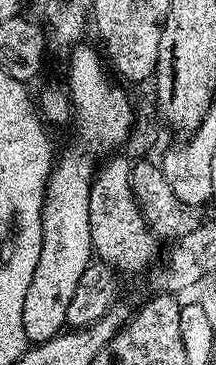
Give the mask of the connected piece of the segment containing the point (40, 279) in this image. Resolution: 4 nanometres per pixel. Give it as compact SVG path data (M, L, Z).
M76 44L69 50L68 92L72 106L72 126L78 138L63 153L61 150L55 160L46 184L46 197L42 200L40 259L36 263L36 275L32 275L32 283L28 283L28 295L24 295L24 331L30 343L57 337L66 325L72 291L76 291L76 283L80 283L80 275L84 275L91 265L94 253L92 227L88 223L88 199L96 166L103 155L113 154L117 145L125 146L127 137L136 125L136 114L130 106L129 95L121 89L123 86L104 64L103 54L86 44Z

